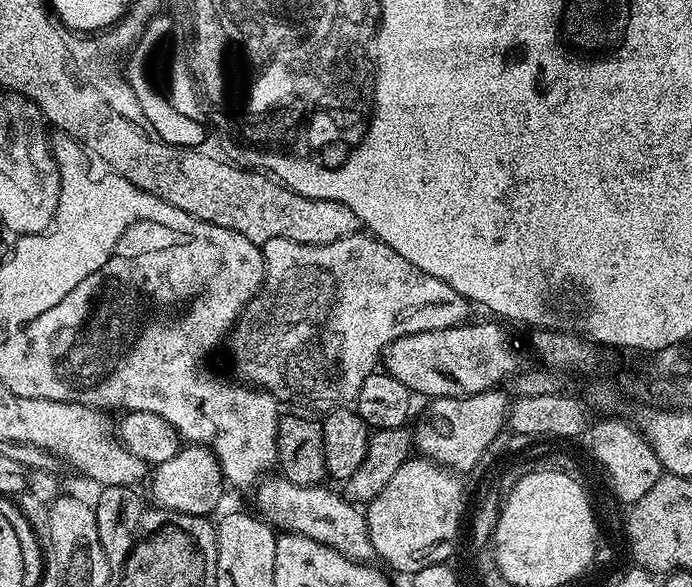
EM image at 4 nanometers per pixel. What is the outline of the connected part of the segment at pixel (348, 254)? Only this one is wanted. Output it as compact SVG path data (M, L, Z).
M357 234L338 238L338 242L330 242L329 244L303 244L302 242L294 242L290 238L270 238L270 242L263 244L262 251L264 253L263 289L248 303L247 308L236 319L231 332L226 337L228 356L232 359L233 370L236 371L235 379L239 383L272 393L277 401L289 400L292 404L305 404L306 407L313 408L313 410L308 409L313 413L320 412L316 414L327 414L334 408L346 408L355 405L358 390L362 390L362 382L366 382L366 378L371 372L377 371L379 364L376 363L379 360L381 363L388 347L398 338L406 338L412 334L422 334L430 330L458 328L469 319L470 302L465 296L458 294L458 290L446 286L446 282L418 270L418 266L406 262L406 258L402 258L402 254L390 250L390 246L386 246L371 234Z

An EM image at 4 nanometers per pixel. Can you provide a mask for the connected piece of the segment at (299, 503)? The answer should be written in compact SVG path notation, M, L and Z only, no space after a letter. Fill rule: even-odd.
M272 478L261 479L255 489L256 504L260 507L259 515L267 520L273 529L293 536L305 536L314 542L322 542L351 560L368 562L376 556L374 546L370 542L365 513L361 509L359 512L356 509L359 507L353 501L341 493L340 497L338 493L324 488L325 486L294 486L294 482L283 478L268 479Z

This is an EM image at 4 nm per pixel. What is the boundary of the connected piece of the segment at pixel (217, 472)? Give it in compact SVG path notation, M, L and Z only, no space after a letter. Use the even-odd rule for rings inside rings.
M188 444L181 447L174 458L155 465L152 476L151 503L157 508L165 508L178 514L211 517L212 511L220 504L220 495L226 489L226 481L218 458L203 444Z

